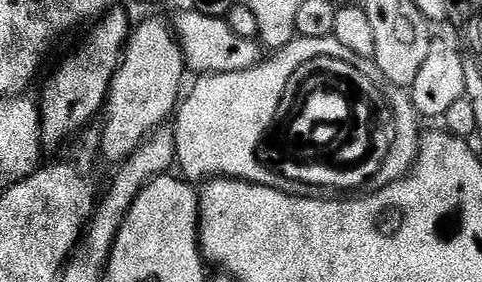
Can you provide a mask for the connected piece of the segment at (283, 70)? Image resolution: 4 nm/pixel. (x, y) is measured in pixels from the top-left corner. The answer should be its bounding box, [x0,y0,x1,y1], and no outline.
[171,35,355,197]

